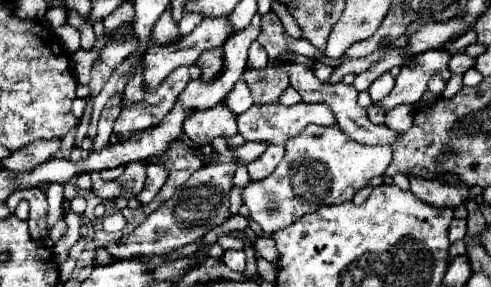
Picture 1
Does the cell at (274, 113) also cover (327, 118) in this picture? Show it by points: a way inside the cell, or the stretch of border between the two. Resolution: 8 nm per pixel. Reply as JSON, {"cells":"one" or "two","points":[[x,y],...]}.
{"cells":"one","points":[[301,114]]}

